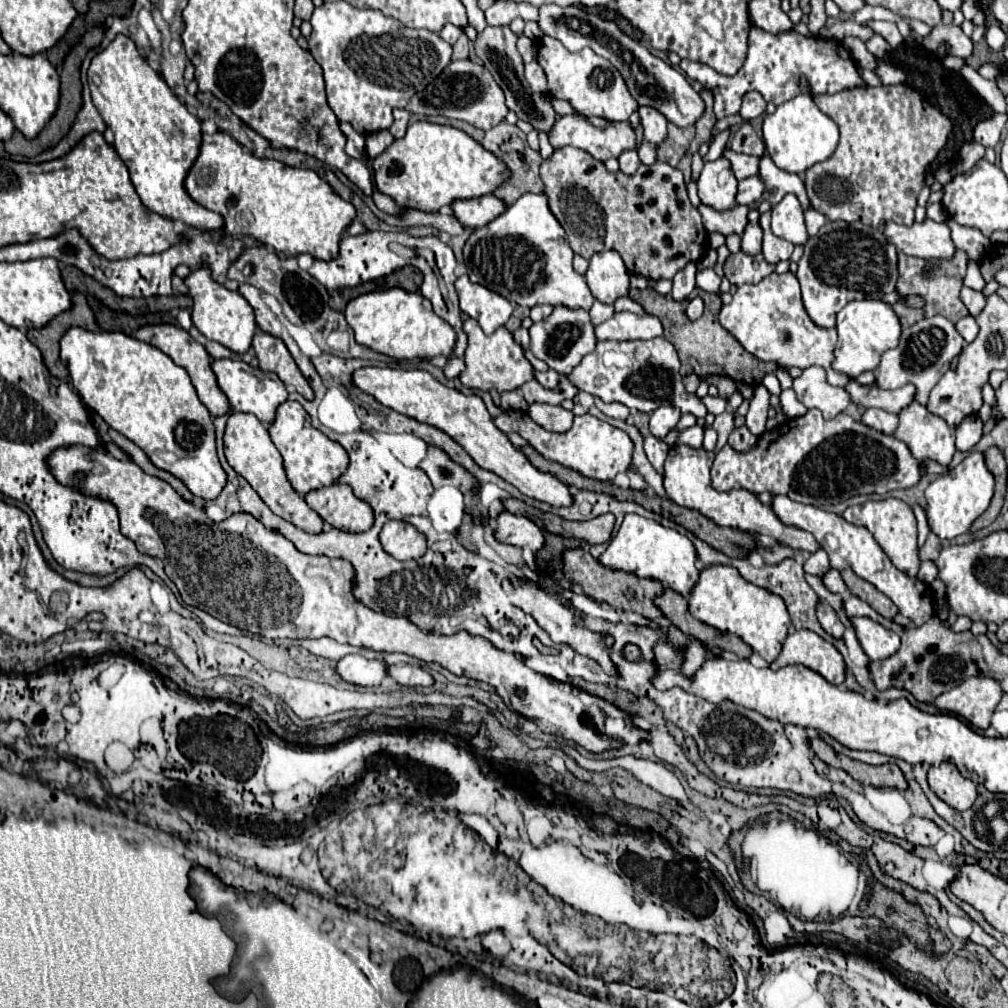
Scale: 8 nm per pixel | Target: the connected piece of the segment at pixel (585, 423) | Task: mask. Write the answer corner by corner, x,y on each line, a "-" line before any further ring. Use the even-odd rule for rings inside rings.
505,411
495,419
495,425
505,431
505,433
519,433
535,451
539,451
545,459
551,459
555,463
561,463
563,467
571,467
573,471
579,471
581,475
597,481
613,481
613,477
621,471
627,471
631,465
631,453
633,453
633,443
617,427
611,427
605,421
599,421
595,417
581,415
575,417
573,427
567,433
549,433
541,429
537,423
531,421
531,417
525,411

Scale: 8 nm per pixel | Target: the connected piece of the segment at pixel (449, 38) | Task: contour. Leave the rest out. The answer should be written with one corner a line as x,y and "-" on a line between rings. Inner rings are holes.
445,25
445,27
439,31
439,35
441,35
449,45
453,45
453,43
459,39
461,33
463,33
463,31
461,31
459,27
455,27
455,25

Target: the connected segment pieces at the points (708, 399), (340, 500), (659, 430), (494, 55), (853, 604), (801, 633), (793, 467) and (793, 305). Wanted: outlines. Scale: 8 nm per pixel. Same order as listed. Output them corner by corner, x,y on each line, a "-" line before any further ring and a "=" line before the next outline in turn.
705,395
705,397
701,397
701,401
705,403
707,411
709,411
709,413
713,413
713,415
723,413
723,411
725,411
725,407
727,407
727,403
725,403
721,397
711,397
711,395
=
333,483
309,491
305,495
307,505
329,525
339,531
361,533
373,525
373,509
351,493
349,485
=
659,407
651,413
651,421
649,421
649,431
655,437
665,437
679,421
681,413
677,407
=
487,27
485,31
481,31
477,35
477,41
475,41
475,51
477,55
483,59
487,71
493,75
493,79
499,83
499,87
503,89
505,93
505,101
507,101
507,107
511,111
515,111
515,115
521,119
521,121
527,121
531,123
537,131
545,131
549,133
549,129
553,127
555,123
555,109
551,107
551,103
539,95
539,93
533,93
525,75
523,75
523,59
515,47
517,43
517,35
509,29
509,27
=
847,595
847,597
843,597
843,611
847,613
847,617
855,617
855,615
865,615
865,617
871,617
871,619
875,619
875,621
879,621
879,623
883,623
887,629
893,629
893,631
903,631
903,627
897,627
897,625
893,625
889,619
883,619
883,617
879,617
867,603
863,603
861,599
857,599
857,597
853,597
853,595
=
807,629
791,631
783,643
781,655
771,663
771,669
785,665
805,665
823,675
829,683
841,685
845,679
845,663
839,651
=
809,409
803,417
789,419
773,431
763,433
757,445
747,453
737,453
725,445
715,455
711,467
711,481
717,491
769,491
821,509
837,505
853,495
883,495
893,489
915,487
921,475
923,461
915,459
903,441
853,421
845,413
827,421
817,409
=
791,271
783,275
771,273
757,285
739,285
733,301
729,305
723,305
719,313
719,323
761,361
775,361
779,367
799,369
819,365
827,371
827,383
843,387
849,381
847,375
837,373
831,367
837,331
819,327
811,321
801,301
799,281

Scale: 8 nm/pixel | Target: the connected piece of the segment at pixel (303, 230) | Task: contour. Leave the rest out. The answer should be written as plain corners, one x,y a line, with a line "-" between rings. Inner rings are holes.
217,131
213,135
203,133
199,155
185,177
185,191
195,203
223,217
223,227
209,231
213,239
223,239
227,235
253,237
259,243
273,247
275,251
283,251
287,255
309,253
315,259
325,261
337,257
341,235
355,217
355,207
343,201
339,195
335,195
331,187
323,179
319,179
317,173
309,169
287,167
275,159
257,159
241,143
237,143
231,135
223,131

